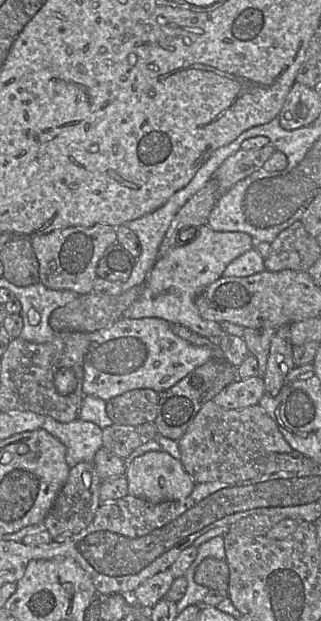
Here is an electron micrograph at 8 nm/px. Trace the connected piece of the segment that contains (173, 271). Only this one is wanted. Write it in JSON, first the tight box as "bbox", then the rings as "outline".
{"bbox":[123,225,270,341],"outline":[[[208,225],[198,227],[197,238],[192,243],[174,246],[166,255],[158,258],[144,282],[141,296],[123,313],[123,317],[160,318],[217,341],[225,335],[225,330],[219,323],[205,320],[200,315],[195,299],[206,287],[222,277],[224,270],[233,260],[253,248],[258,250],[263,259],[269,256],[270,244],[262,242],[255,247],[252,237],[247,233],[218,232]]]}

